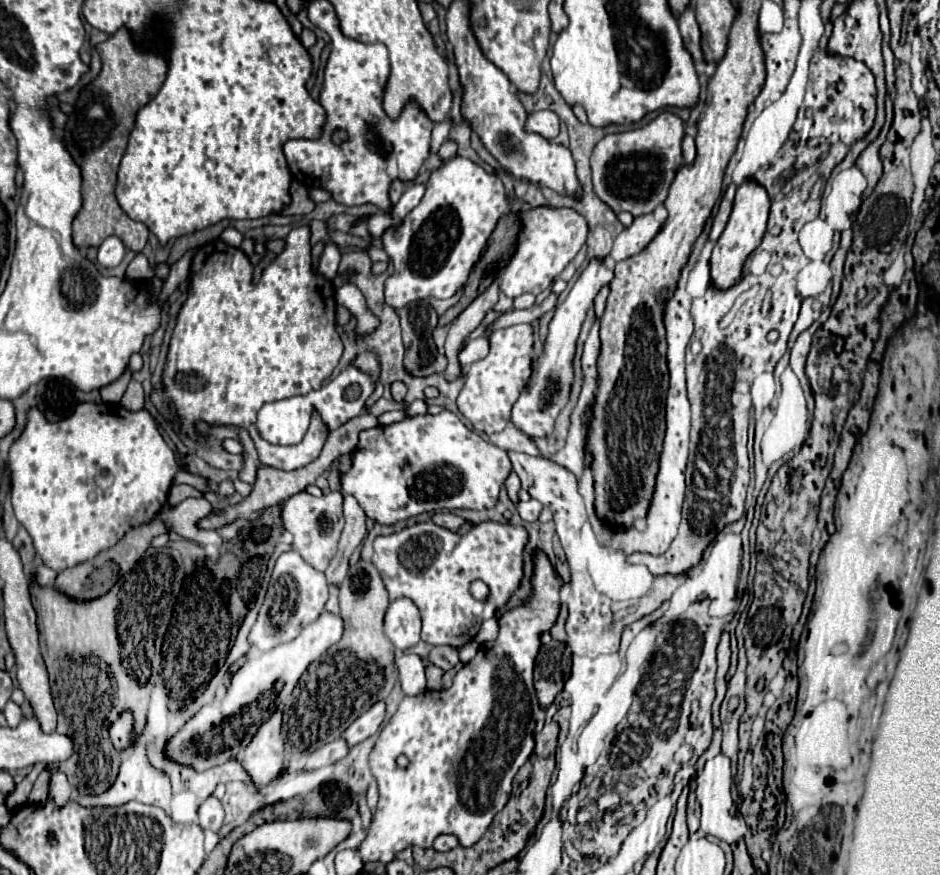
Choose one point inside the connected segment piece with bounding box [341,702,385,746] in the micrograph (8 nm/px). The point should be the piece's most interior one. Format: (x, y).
(367, 724)

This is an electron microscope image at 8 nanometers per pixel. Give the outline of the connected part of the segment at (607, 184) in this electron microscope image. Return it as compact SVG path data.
M661 112L647 126L607 134L603 140L599 140L591 156L593 190L599 200L603 200L615 214L631 212L633 216L643 216L653 212L665 202L669 186L683 164L683 136L685 122L671 112Z

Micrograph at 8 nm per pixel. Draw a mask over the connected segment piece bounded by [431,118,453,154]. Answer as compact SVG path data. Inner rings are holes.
M445 118L443 122L437 122L437 124L435 124L433 136L431 136L431 154L437 154L439 146L447 140L451 126L453 126L453 120L451 120L451 118Z

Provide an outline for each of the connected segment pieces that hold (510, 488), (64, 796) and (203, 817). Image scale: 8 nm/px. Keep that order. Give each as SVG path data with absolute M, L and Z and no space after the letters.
M511 472L511 474L509 474L509 478L507 478L507 482L505 482L505 488L507 488L507 492L509 492L511 502L513 502L513 504L517 504L517 502L519 502L517 492L521 490L521 486L519 486L519 478L517 478L517 474L515 474L515 472Z
M53 770L53 780L51 780L51 790L49 790L49 798L57 802L57 806L63 806L69 798L71 798L71 788L69 782L65 778L63 772Z
M209 796L201 806L199 806L199 824L205 830L217 832L223 824L223 808L221 802L215 796Z

